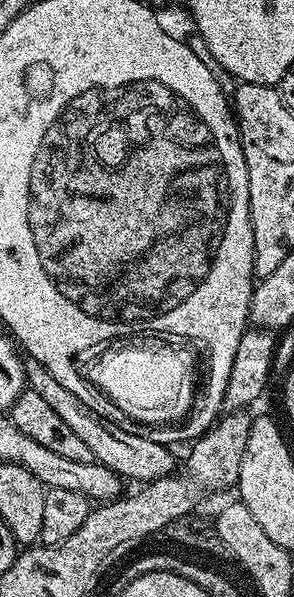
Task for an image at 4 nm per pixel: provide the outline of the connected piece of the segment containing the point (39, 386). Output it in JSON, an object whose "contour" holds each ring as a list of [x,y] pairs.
{"contour":[[[26,359],[25,383],[28,391],[41,395],[47,401],[47,406],[51,406],[51,410],[55,410],[55,414],[59,414],[59,418],[63,418],[63,423],[91,449],[93,459],[97,463],[115,470],[117,476],[126,481],[148,482],[174,475],[173,456],[169,453],[172,451],[166,445],[151,442],[147,438],[139,438],[139,434],[127,434],[127,430],[119,430],[115,426],[105,423],[103,418],[99,418],[99,414],[87,410],[87,406],[83,406],[83,402],[79,402],[79,398],[75,398],[75,394],[71,394],[71,390],[67,390],[67,386],[55,382],[55,378],[51,378],[47,366],[43,366],[37,360]]]}

